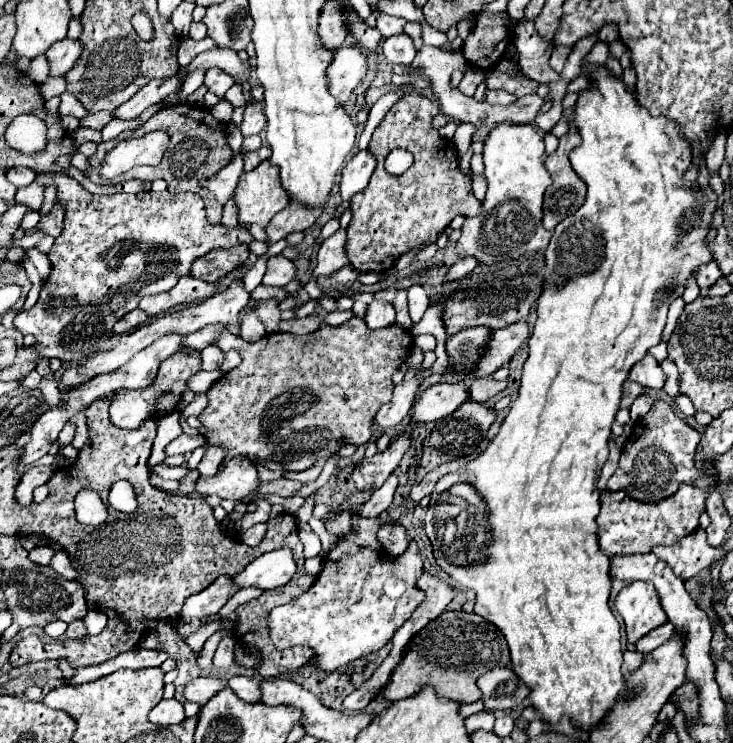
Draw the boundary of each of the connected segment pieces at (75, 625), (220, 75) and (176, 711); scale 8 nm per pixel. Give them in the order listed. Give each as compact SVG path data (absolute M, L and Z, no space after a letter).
M75 620L75 622L71 622L71 624L69 624L67 632L63 634L63 640L67 640L67 638L81 638L81 636L85 636L85 634L87 634L85 624L83 624L81 620Z
M209 68L205 70L205 86L215 92L219 98L225 96L225 92L229 90L229 86L235 84L233 76L229 76L227 72L221 72L221 68Z
M163 698L163 700L149 712L149 720L151 720L153 724L163 724L163 726L167 726L167 724L179 724L183 718L185 718L183 704L181 704L179 700L175 700L175 698L171 698L171 700L165 700L165 698Z

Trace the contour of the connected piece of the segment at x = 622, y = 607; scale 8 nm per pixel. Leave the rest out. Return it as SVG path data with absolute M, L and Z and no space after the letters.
M631 582L615 598L615 606L625 620L627 640L635 644L649 630L667 622L659 596L649 582Z

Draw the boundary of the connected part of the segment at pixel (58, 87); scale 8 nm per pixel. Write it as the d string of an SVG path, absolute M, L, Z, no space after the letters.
M49 76L45 82L39 84L39 90L45 100L49 100L53 96L61 96L65 92L65 78L63 76Z

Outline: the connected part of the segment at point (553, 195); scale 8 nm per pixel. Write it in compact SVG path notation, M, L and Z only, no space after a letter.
M575 130L567 132L559 140L557 152L547 156L545 168L553 178L553 184L545 190L543 198L543 226L545 230L555 230L555 226L569 214L577 212L585 200L585 184L573 172L569 164L569 152L581 144Z

